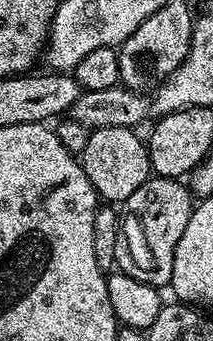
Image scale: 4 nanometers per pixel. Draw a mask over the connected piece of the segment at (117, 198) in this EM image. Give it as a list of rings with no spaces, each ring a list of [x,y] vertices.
[[[130,126],[97,128],[91,131],[89,144],[85,144],[81,155],[83,171],[104,203],[126,203],[127,198],[133,196],[133,192],[137,192],[137,188],[141,188],[141,184],[152,177],[146,141],[135,134],[138,133]]]

